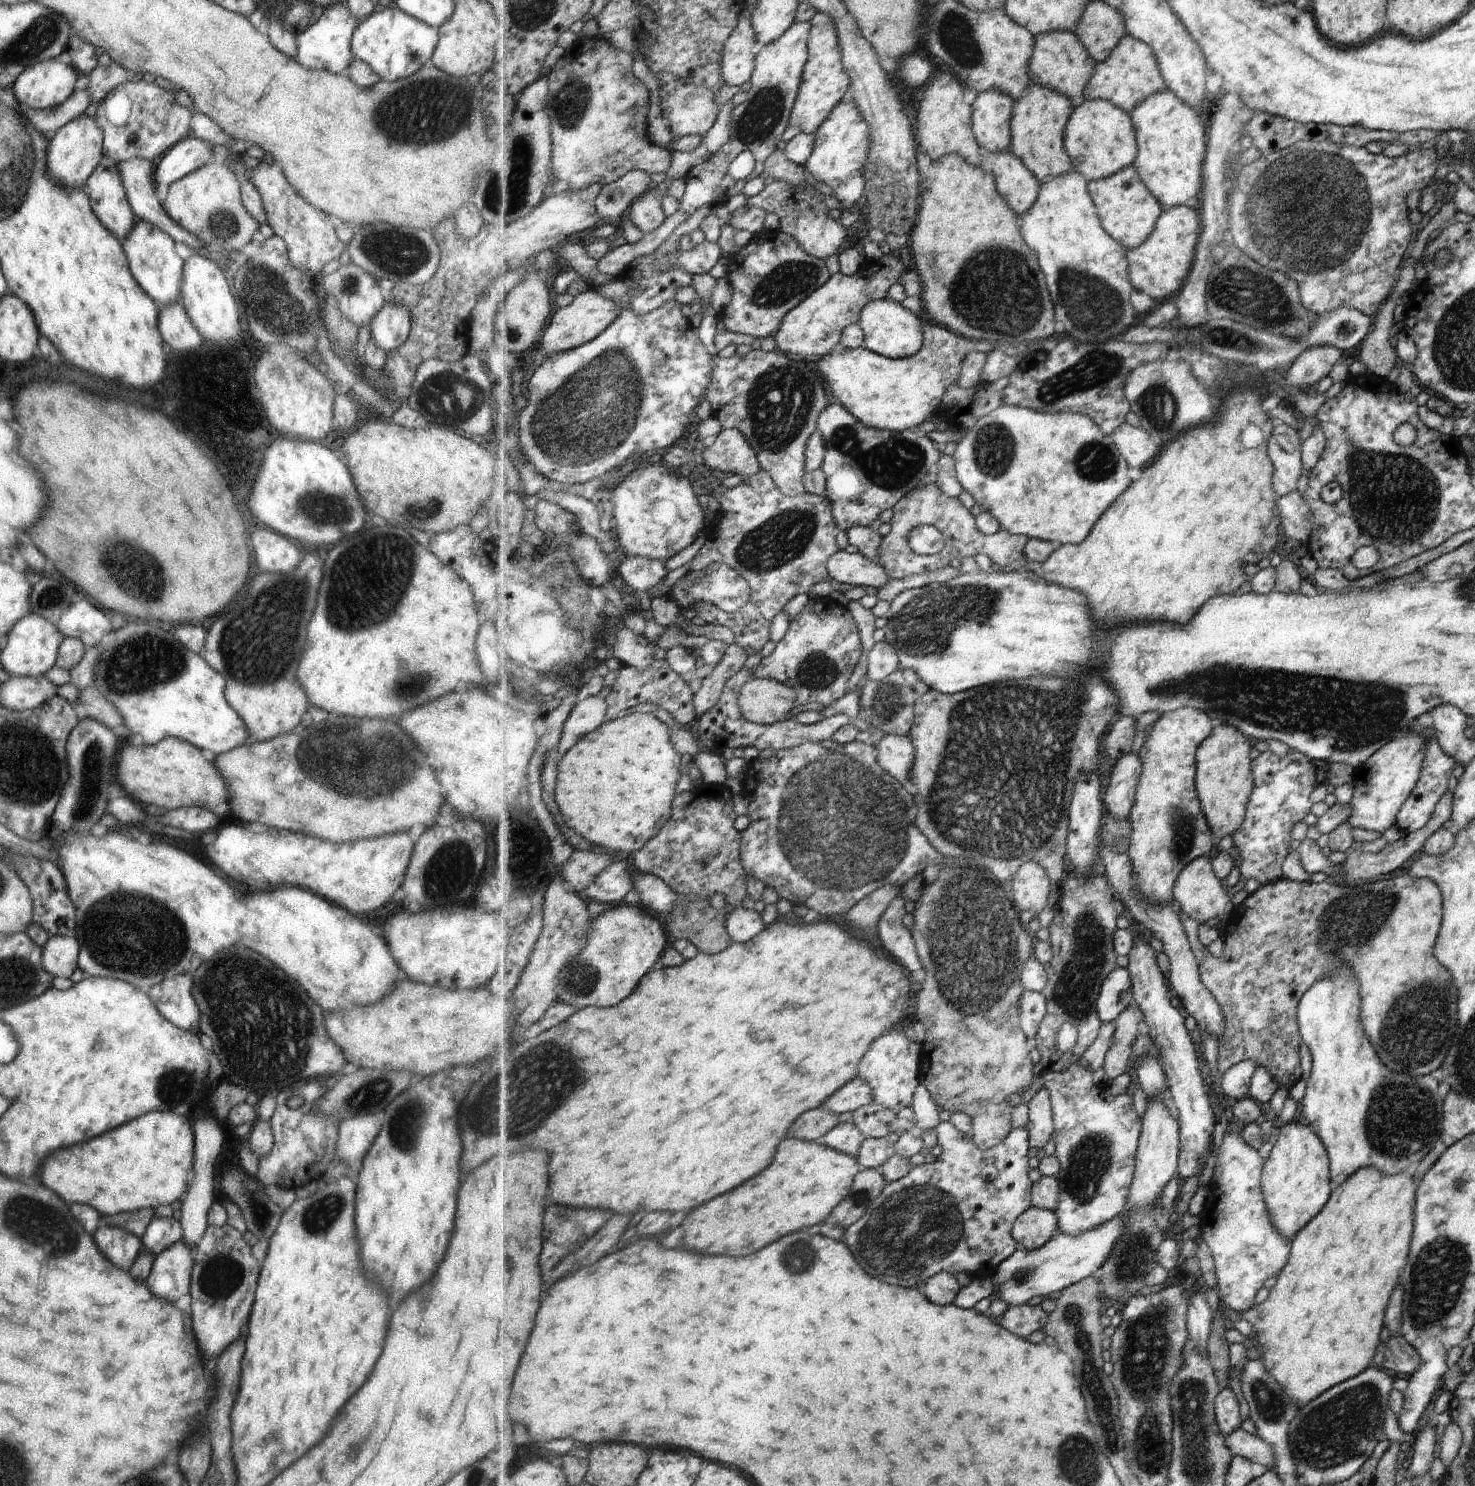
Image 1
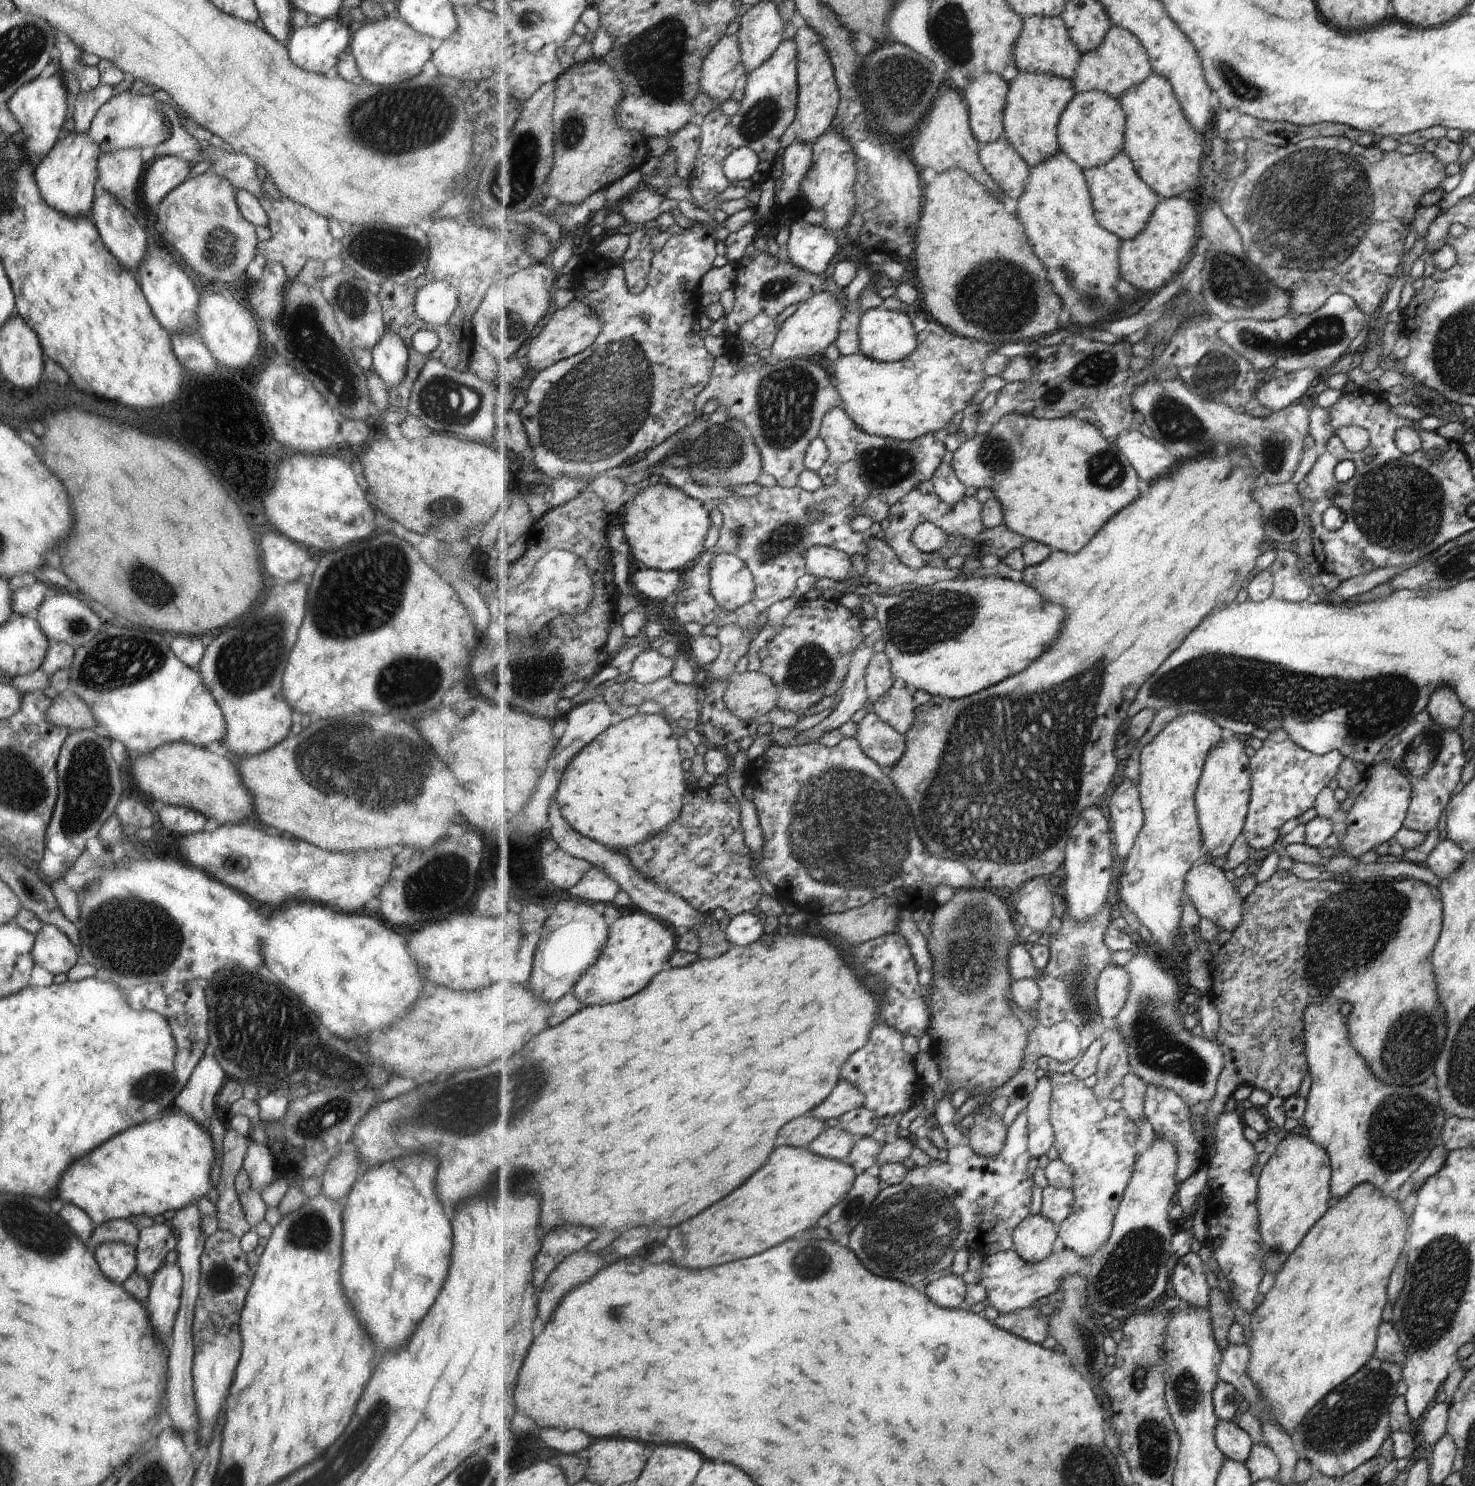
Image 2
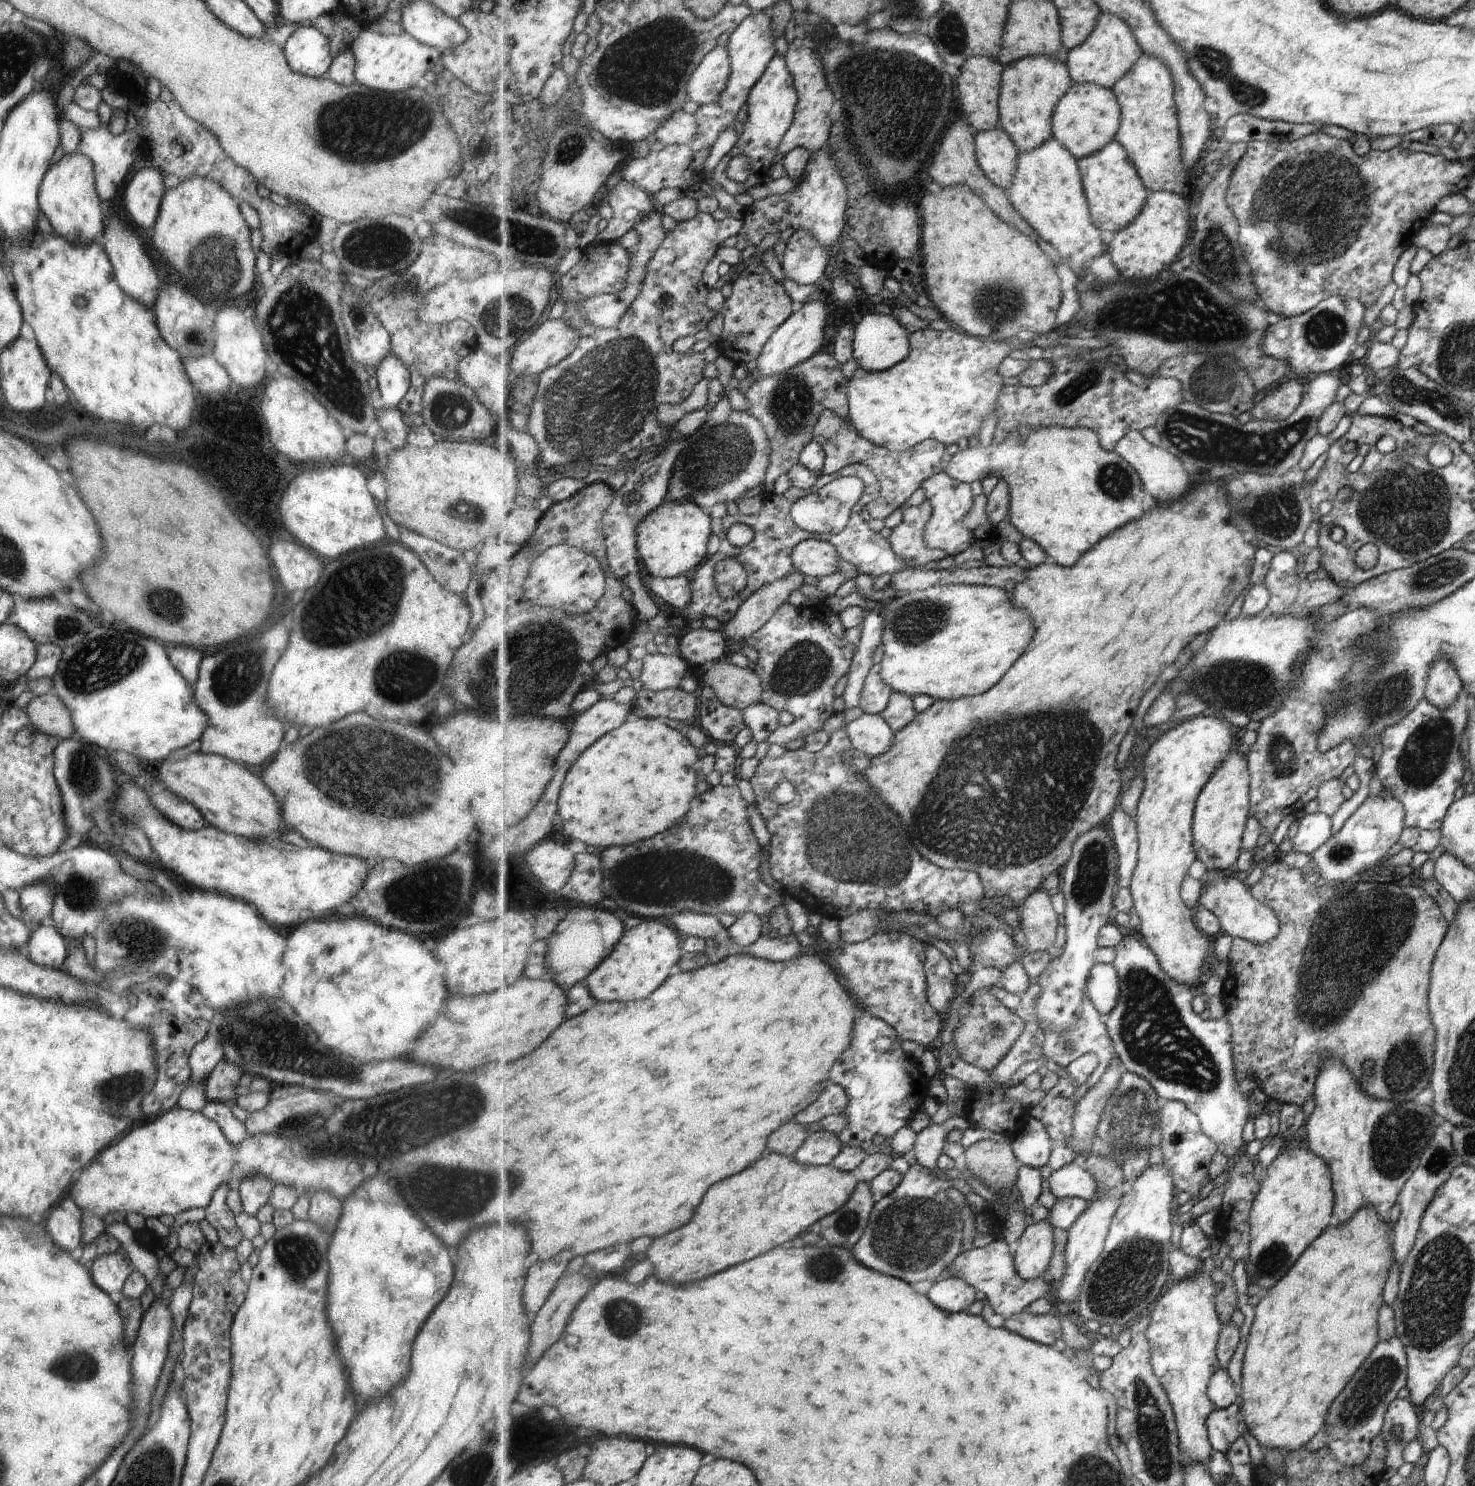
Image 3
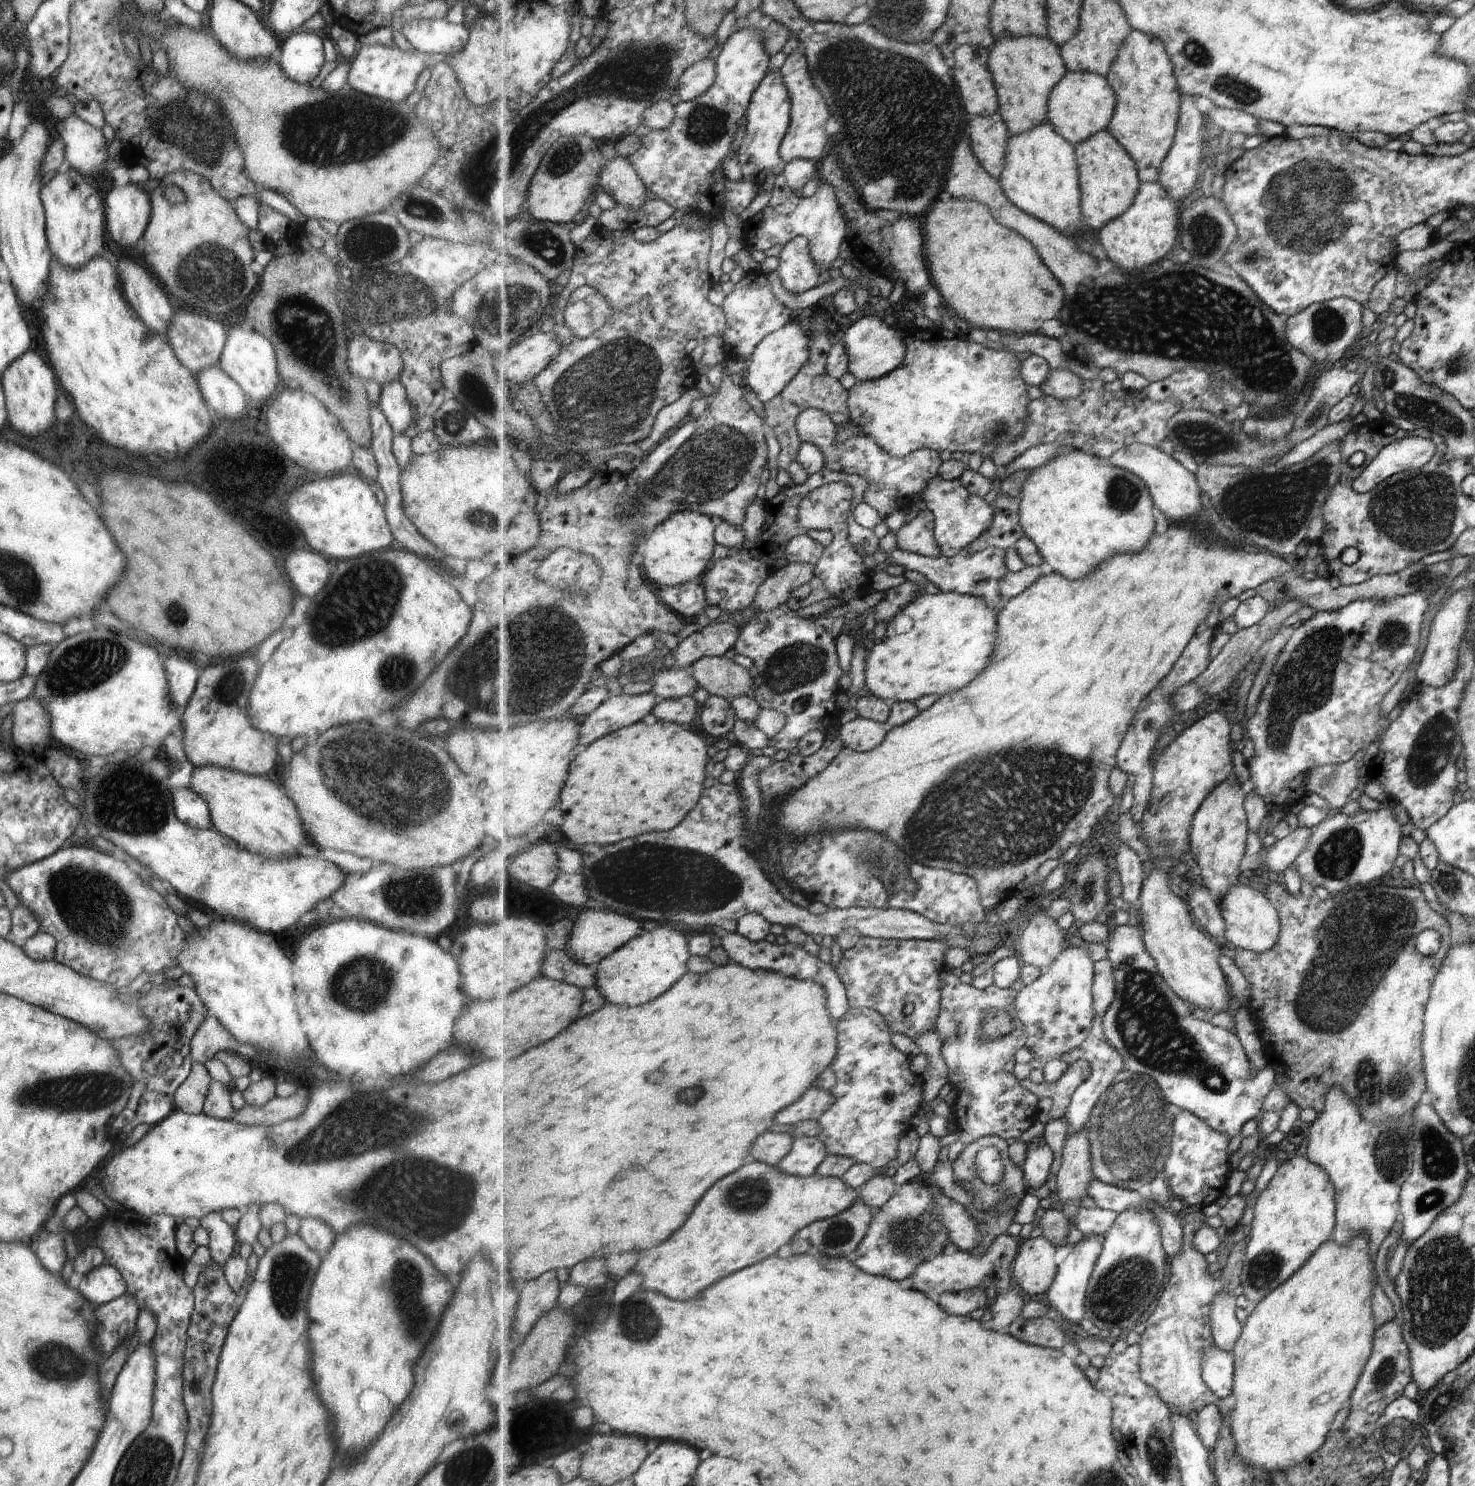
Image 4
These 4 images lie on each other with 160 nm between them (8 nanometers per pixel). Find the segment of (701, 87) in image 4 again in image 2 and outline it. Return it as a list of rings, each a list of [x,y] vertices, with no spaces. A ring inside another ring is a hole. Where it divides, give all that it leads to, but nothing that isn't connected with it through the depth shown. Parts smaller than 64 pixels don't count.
[[[738,34],[734,36],[726,35],[725,38],[713,48],[709,58],[705,60],[703,80],[700,82],[703,86],[702,92],[709,94],[714,101],[720,100],[722,103],[719,105],[719,108],[721,108],[721,105],[726,102],[726,100],[741,95],[742,87],[748,74],[749,70],[743,59],[743,48],[741,42],[738,40]]]

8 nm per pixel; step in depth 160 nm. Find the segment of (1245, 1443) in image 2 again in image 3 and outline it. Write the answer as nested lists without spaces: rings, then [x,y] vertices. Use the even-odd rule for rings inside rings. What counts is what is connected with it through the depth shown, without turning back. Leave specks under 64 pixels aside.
[[[1238,1402],[1227,1409],[1217,1408],[1210,1415],[1209,1435],[1216,1450],[1227,1454],[1232,1445],[1244,1434],[1245,1426],[1241,1410],[1241,1403]]]

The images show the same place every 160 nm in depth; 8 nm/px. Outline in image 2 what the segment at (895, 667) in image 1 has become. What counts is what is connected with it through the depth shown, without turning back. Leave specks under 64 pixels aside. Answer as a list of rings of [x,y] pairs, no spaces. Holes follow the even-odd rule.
[[[886,651],[876,653],[867,670],[870,704],[880,702],[892,687],[899,684],[900,681],[895,677],[889,654]]]

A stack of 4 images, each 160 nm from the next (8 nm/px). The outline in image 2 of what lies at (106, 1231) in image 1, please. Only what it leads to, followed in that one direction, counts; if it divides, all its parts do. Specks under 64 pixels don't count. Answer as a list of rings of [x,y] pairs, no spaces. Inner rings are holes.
[[[106,1241],[97,1246],[94,1255],[107,1278],[121,1285],[137,1267],[135,1247],[126,1243]]]

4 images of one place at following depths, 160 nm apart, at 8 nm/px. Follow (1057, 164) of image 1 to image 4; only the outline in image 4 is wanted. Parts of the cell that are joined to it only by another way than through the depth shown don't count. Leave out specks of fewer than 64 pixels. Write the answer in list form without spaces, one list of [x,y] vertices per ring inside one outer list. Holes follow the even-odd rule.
[[[1005,36],[991,49],[989,67],[996,78],[1000,112],[1014,136],[1024,135],[1049,121],[1050,97],[1070,72],[1062,49],[1048,37],[1014,36]]]

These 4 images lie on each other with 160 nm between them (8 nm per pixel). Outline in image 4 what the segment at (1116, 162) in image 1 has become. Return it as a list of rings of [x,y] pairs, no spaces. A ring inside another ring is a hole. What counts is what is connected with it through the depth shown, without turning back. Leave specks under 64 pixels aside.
[[[1070,71],[1050,97],[1049,121],[1066,140],[1078,146],[1099,132],[1110,130],[1117,115],[1117,106],[1117,93],[1108,77],[1086,71]]]

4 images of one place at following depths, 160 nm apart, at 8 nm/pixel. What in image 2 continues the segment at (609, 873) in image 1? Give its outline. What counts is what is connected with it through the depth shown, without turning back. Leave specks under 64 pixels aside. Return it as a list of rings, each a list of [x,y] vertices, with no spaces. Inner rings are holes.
[[[593,866],[593,869],[585,874],[580,884],[569,890],[570,894],[583,900],[597,902],[599,907],[614,905],[614,900],[623,888],[618,881],[608,874],[603,868]]]

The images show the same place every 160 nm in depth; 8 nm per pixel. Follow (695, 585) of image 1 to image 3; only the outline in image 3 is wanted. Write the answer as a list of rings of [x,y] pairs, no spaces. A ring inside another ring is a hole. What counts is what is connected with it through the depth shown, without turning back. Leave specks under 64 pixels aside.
[[[737,558],[722,559],[716,569],[717,591],[724,599],[733,599],[746,592],[749,585],[749,572]]]

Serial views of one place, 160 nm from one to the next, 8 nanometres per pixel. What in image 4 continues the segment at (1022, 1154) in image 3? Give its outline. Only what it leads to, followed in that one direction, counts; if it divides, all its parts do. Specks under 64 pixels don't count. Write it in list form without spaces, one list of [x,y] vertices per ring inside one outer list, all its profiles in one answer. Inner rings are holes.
[[[1043,1134],[1028,1141],[1030,1141],[1028,1142],[1028,1154],[1022,1167],[1030,1187],[1038,1189],[1050,1178],[1050,1170],[1054,1164],[1054,1152]]]

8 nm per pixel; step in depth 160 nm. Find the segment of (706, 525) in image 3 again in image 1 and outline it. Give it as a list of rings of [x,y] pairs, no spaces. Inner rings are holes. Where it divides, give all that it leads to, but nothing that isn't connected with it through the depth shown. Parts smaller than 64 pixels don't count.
[[[656,463],[634,470],[622,483],[614,487],[609,493],[615,514],[615,527],[620,538],[623,553],[646,557],[654,560],[665,560],[676,556],[684,548],[692,546],[700,532],[706,526],[706,512],[698,500],[700,491],[692,485],[691,477],[683,477],[672,467]]]

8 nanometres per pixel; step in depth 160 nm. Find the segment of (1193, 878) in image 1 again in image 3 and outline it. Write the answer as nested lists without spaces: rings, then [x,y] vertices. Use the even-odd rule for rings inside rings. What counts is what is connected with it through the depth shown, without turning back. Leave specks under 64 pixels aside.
[[[1234,874],[1220,878],[1208,884],[1206,892],[1201,896],[1202,907],[1214,911],[1221,920],[1225,932],[1235,939],[1238,937],[1262,944],[1276,938],[1281,931],[1281,920],[1277,912],[1257,898],[1242,880]]]

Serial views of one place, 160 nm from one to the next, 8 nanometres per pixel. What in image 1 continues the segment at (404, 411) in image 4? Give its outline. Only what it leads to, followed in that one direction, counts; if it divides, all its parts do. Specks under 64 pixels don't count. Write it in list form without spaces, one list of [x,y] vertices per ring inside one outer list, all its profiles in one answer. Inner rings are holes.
[[[388,301],[376,313],[370,323],[371,336],[387,354],[400,346],[411,329],[410,307],[404,303]]]

